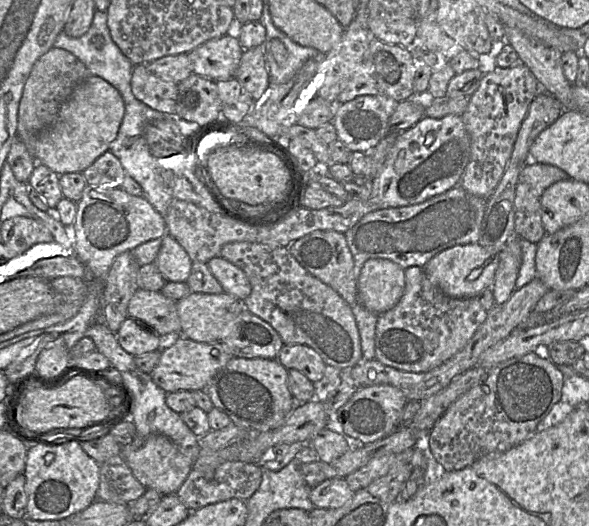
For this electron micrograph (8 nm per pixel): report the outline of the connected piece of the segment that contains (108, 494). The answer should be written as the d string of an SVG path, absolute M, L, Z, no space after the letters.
M120 454L100 465L97 500L128 504L141 497L145 491L146 488L134 477Z

